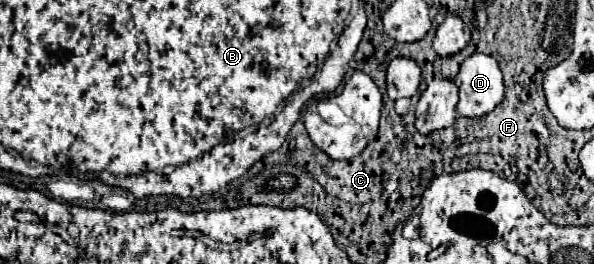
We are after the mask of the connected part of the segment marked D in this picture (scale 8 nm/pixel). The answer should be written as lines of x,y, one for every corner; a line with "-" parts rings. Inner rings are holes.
474,53
460,65
454,83
460,89
458,111
466,117
490,113
504,97
502,71
498,61
486,53

